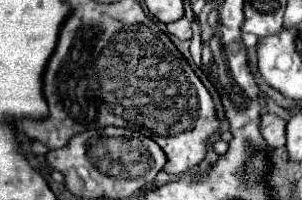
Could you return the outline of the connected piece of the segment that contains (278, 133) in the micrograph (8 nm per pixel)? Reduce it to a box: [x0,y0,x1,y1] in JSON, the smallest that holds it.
[260,114,286,148]

